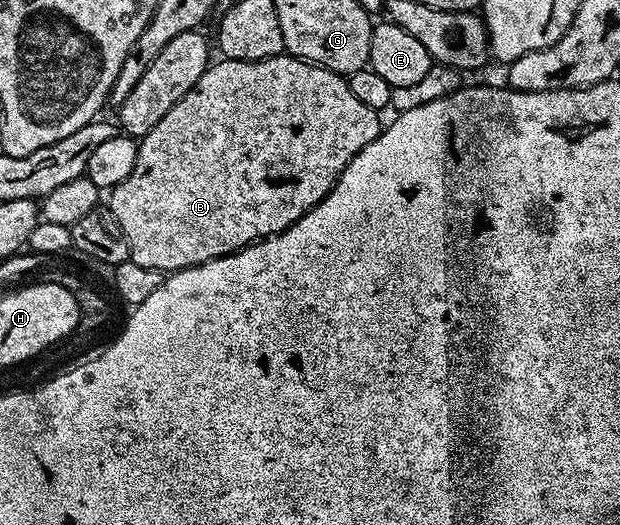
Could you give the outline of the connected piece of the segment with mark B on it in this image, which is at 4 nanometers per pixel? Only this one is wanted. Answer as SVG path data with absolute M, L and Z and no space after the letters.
M280 55L270 57L264 61L229 61L219 59L219 62L208 64L207 70L193 83L193 87L176 103L139 141L137 163L133 163L133 171L129 171L129 179L125 179L116 189L110 190L109 208L113 215L117 215L117 223L121 223L121 231L131 248L130 261L141 267L153 267L164 271L188 269L194 265L205 263L209 259L224 257L244 249L254 241L261 241L264 237L271 237L274 233L285 231L295 225L301 215L305 215L335 186L335 181L345 171L345 167L361 150L369 147L373 139L377 139L381 132L379 125L380 114L376 110L365 107L361 99L353 96L349 91L346 80L340 74L322 69L320 65L313 65L310 61L301 61L298 57Z

